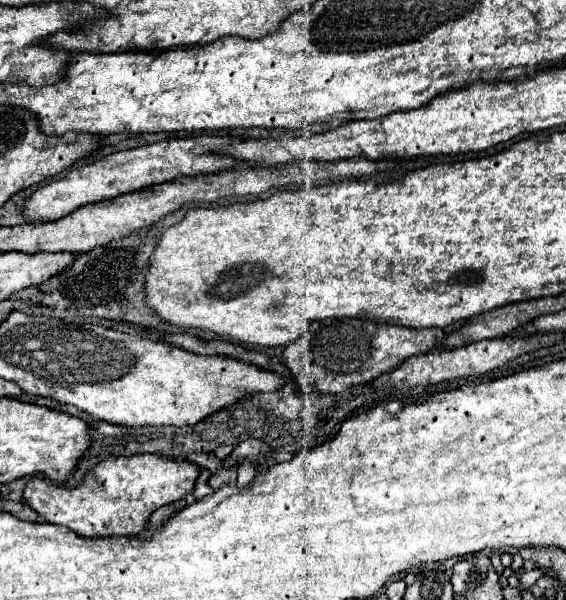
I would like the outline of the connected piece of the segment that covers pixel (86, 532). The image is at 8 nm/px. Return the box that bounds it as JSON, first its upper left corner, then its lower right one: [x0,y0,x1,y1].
[25,455,199,537]

